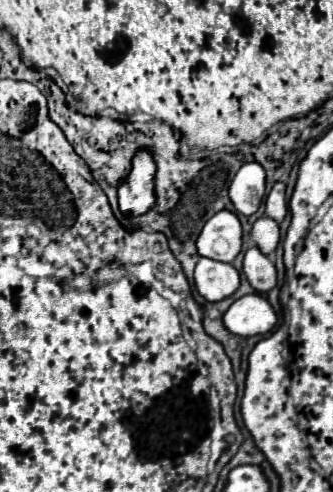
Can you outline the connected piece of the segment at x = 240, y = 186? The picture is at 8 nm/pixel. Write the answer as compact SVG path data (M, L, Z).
M243 164L229 186L229 198L235 210L243 216L251 216L259 210L265 196L265 170L261 164Z

